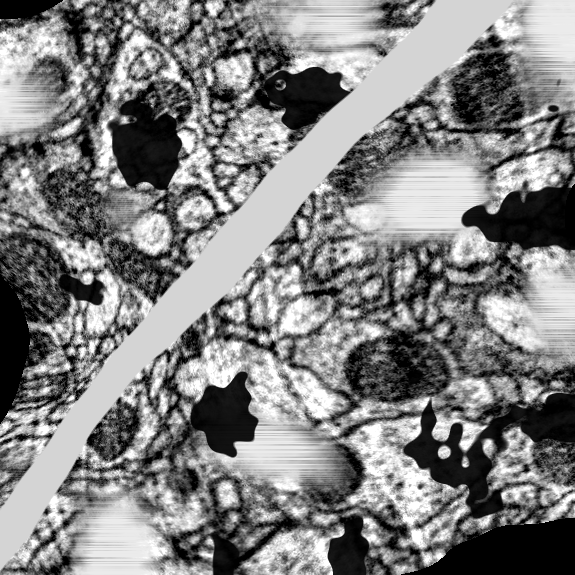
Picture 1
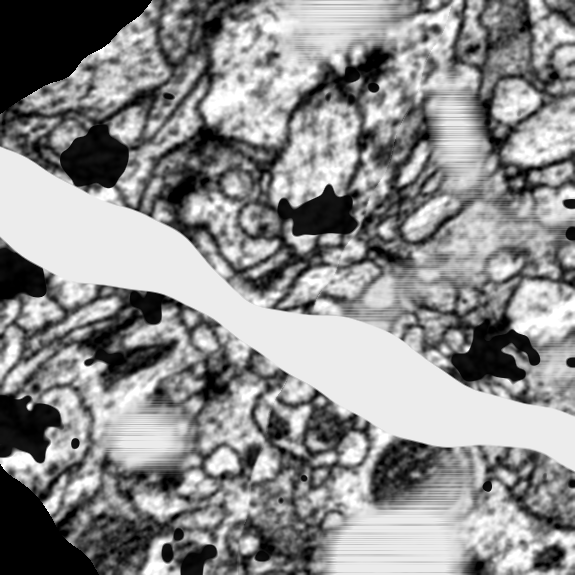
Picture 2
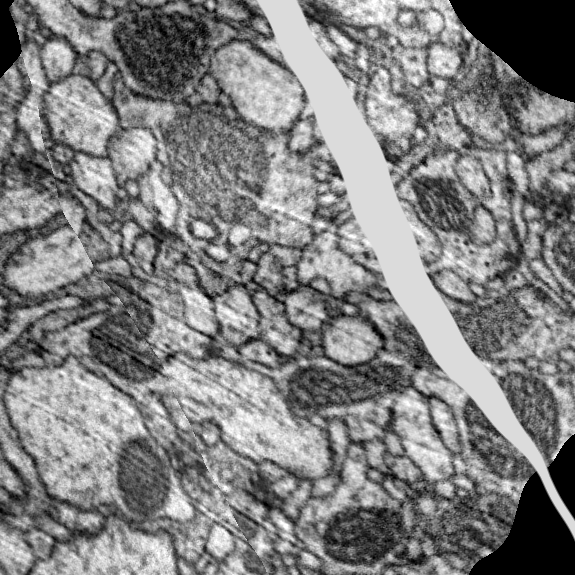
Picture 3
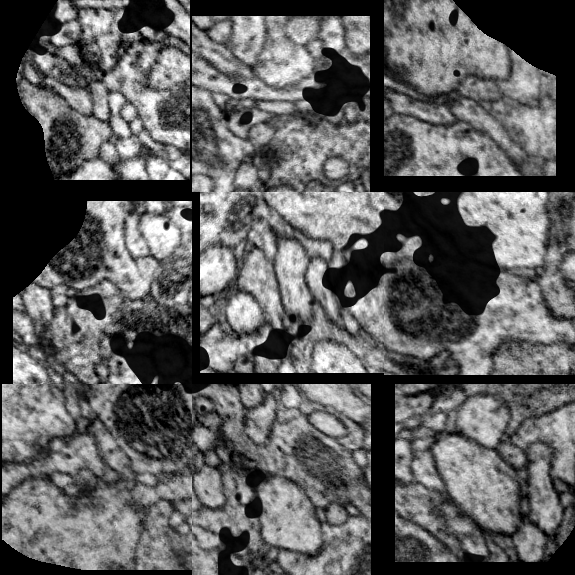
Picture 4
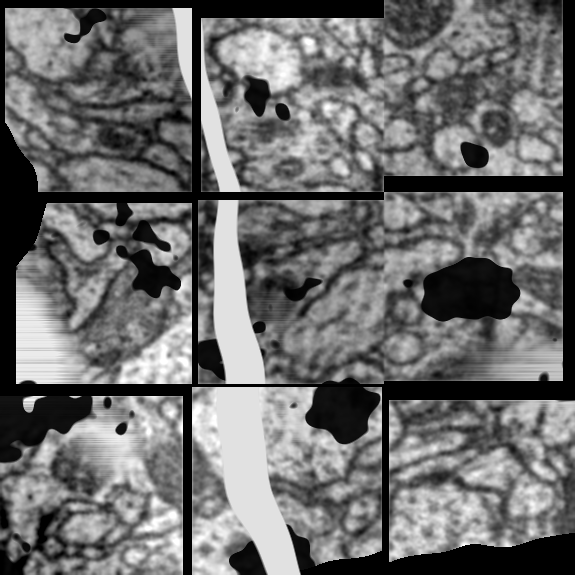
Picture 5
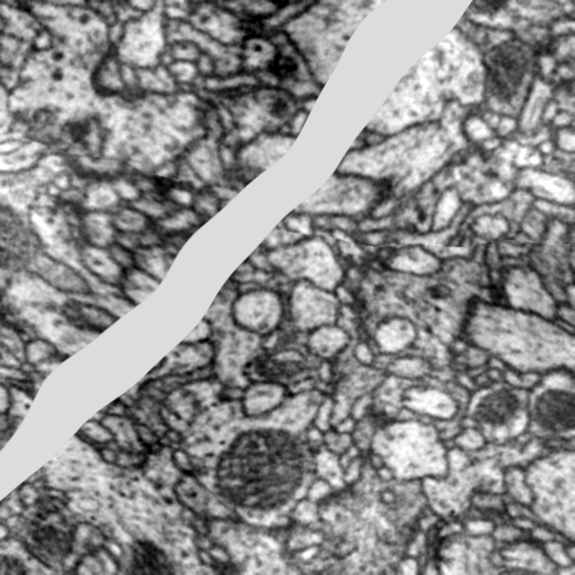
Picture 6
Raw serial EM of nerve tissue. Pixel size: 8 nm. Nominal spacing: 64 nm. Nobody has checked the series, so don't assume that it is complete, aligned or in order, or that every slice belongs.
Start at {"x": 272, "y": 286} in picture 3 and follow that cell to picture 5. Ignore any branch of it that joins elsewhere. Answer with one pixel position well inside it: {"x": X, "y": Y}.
{"x": 365, "y": 136}

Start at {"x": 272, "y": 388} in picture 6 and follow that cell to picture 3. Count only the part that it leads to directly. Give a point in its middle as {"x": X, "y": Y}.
{"x": 449, "y": 283}

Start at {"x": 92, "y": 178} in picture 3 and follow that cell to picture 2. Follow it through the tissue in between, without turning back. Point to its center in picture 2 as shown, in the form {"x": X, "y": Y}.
{"x": 514, "y": 99}

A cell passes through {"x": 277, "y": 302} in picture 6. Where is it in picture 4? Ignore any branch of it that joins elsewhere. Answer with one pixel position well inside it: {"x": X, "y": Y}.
{"x": 215, "y": 270}

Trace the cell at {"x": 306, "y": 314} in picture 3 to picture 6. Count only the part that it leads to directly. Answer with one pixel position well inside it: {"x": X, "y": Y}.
{"x": 326, "y": 341}

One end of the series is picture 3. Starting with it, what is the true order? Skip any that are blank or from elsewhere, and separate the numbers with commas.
3, 1, 4, 5, 2, 6

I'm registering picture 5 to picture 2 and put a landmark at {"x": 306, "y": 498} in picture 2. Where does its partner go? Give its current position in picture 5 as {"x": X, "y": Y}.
{"x": 506, "y": 52}

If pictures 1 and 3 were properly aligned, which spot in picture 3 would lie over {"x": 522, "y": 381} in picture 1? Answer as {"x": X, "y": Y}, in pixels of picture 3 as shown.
{"x": 28, "y": 317}

